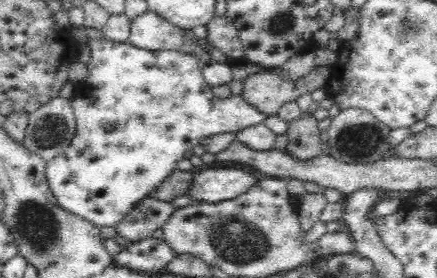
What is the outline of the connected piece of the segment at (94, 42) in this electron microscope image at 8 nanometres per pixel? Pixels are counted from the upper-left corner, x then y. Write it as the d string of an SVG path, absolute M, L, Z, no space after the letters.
M81 37L82 42L85 42L91 49L91 60L87 65L89 68L89 76L83 84L79 84L79 88L74 88L75 96L69 98L71 107L76 117L76 134L69 142L67 148L63 152L57 153L55 157L47 161L46 177L51 188L51 193L57 199L59 207L66 209L69 212L75 213L77 216L82 216L85 220L92 222L97 227L101 226L117 226L127 214L134 210L142 200L151 197L155 193L155 188L159 188L163 181L169 178L171 172L176 168L177 162L183 158L183 155L188 150L192 150L194 146L200 144L203 139L214 136L220 133L237 133L245 128L263 123L267 118L267 114L259 112L255 106L245 102L243 97L231 96L230 98L214 98L212 87L206 84L202 76L202 69L198 58L165 58L165 52L155 52L155 54L145 54L139 52L139 48L129 43L122 41L113 41L110 38L91 39Z

